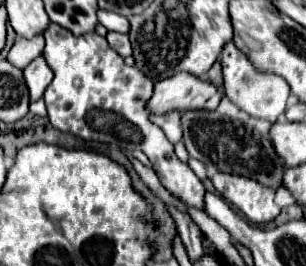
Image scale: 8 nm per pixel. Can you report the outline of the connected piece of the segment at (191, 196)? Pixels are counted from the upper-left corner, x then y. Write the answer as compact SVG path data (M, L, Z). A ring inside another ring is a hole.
M50 24L44 32L44 40L44 60L54 72L54 80L44 94L52 126L84 140L120 146L122 150L130 150L132 144L132 148L142 150L150 158L156 176L172 196L180 198L188 208L204 212L204 184L188 168L188 164L182 164L176 158L174 146L148 118L146 100L152 96L154 82L146 78L146 74L140 74L136 66L126 66L124 58L108 46L104 36L96 32L76 36L64 26Z

